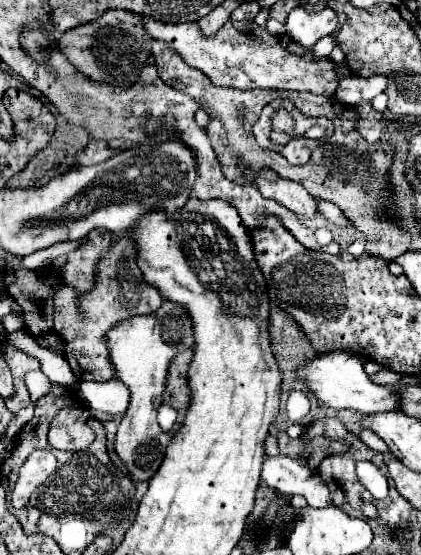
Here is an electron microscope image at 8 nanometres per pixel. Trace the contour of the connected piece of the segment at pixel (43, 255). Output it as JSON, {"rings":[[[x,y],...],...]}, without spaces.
{"rings":[[[84,239],[58,243],[47,249],[37,251],[32,255],[25,256],[22,260],[22,265],[29,270],[50,266],[54,259],[67,256],[78,249],[82,245],[82,241]]]}

